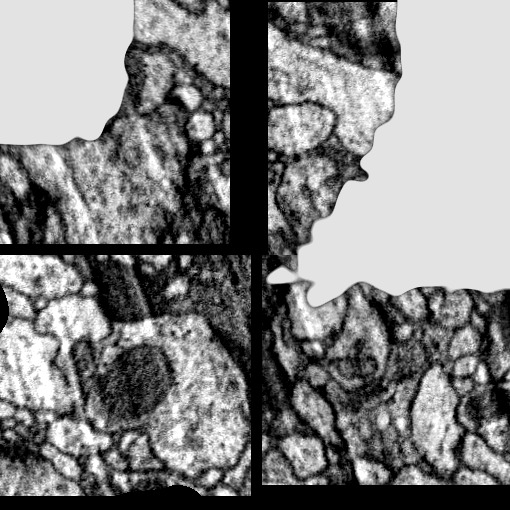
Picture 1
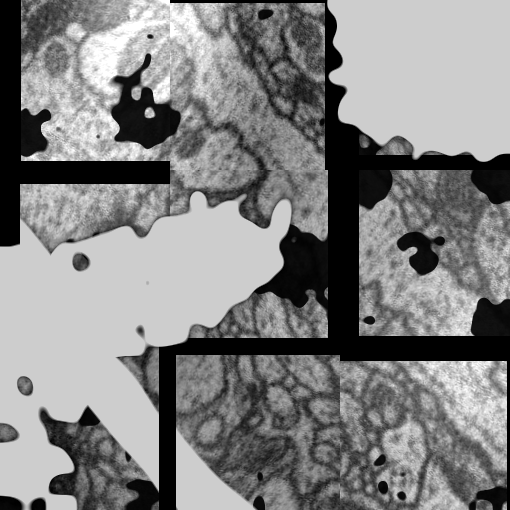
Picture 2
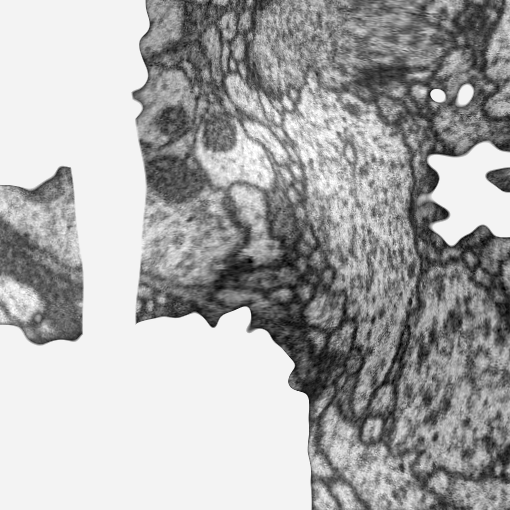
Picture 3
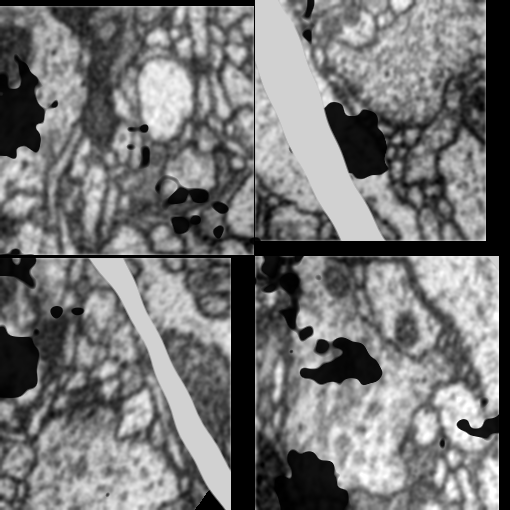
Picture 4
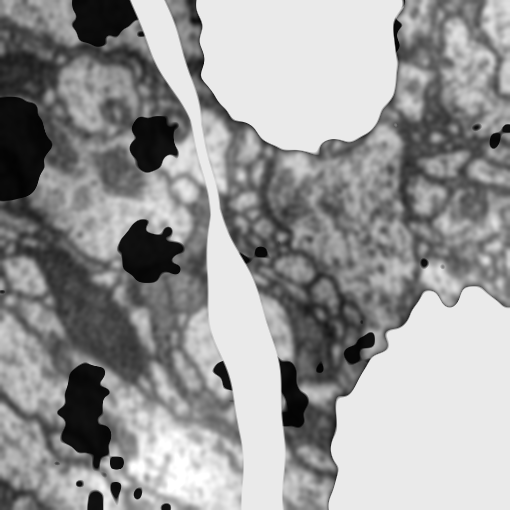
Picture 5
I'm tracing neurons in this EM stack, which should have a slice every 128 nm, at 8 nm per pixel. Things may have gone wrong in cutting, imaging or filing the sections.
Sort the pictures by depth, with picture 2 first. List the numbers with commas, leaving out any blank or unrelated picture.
2, 1, 4, 5, 3

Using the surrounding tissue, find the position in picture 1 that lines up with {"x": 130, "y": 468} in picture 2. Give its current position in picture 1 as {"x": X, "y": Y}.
{"x": 339, "y": 375}

